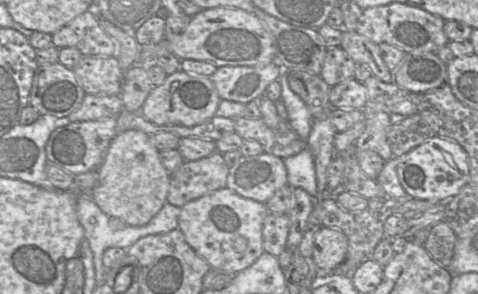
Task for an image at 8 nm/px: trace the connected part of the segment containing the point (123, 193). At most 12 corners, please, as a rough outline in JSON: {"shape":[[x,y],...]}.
{"shape":[[150,135],[112,139],[91,198],[126,226],[167,202],[169,172]]}

